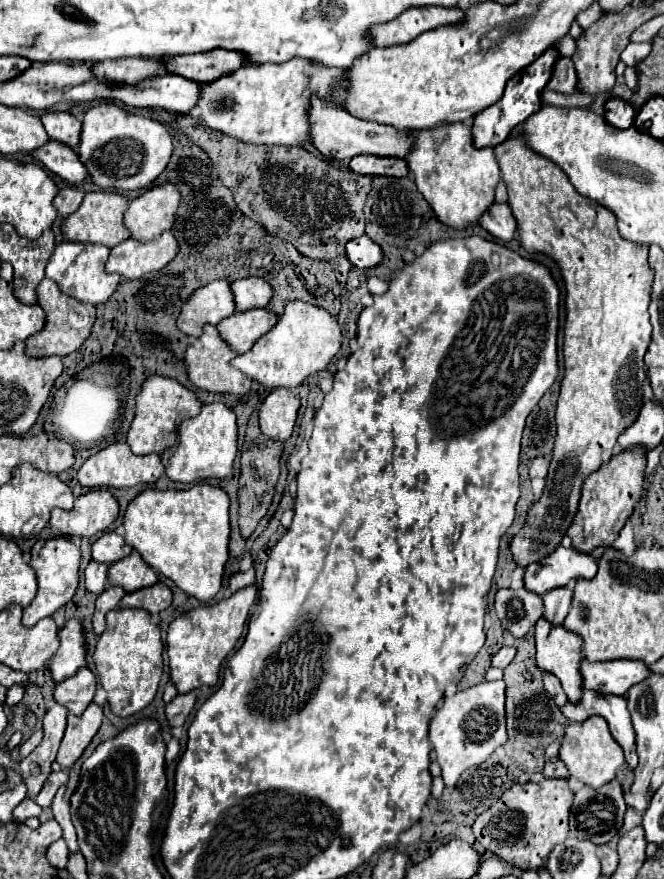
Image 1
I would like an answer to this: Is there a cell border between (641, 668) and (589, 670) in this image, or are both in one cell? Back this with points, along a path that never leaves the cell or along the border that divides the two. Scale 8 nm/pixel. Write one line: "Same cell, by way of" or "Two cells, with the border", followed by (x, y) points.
Same cell, by way of (615, 673)

